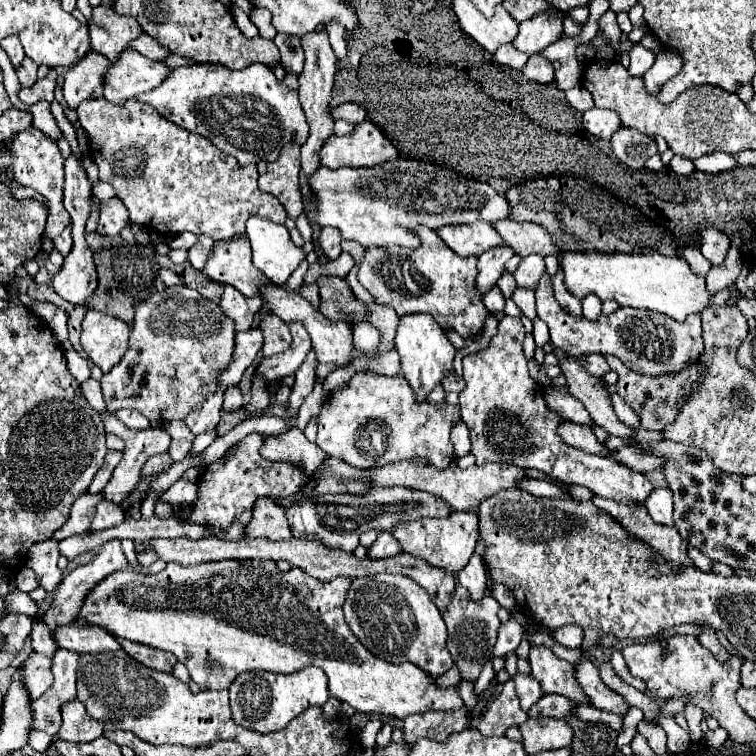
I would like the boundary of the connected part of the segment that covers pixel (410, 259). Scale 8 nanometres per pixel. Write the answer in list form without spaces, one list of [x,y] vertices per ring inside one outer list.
[[[417,226],[415,234],[421,240],[419,248],[365,248],[365,258],[359,264],[357,280],[367,288],[377,304],[389,306],[397,316],[427,312],[443,330],[455,330],[463,338],[479,334],[487,320],[487,308],[477,294],[477,256],[457,256],[435,230]]]

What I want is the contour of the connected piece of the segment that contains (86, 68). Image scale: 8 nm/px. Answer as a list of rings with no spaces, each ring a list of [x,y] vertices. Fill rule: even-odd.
[[[87,54],[81,62],[71,66],[65,74],[63,82],[63,96],[69,108],[77,110],[77,106],[87,98],[101,98],[103,96],[103,74],[109,68],[109,60],[101,54]]]

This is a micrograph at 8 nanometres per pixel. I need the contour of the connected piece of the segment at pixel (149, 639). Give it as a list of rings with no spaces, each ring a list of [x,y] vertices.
[[[221,560],[221,562],[207,562],[207,564],[189,566],[189,568],[179,566],[179,564],[173,562],[173,564],[167,564],[167,568],[163,572],[149,574],[149,576],[141,576],[141,574],[133,574],[133,572],[113,572],[113,574],[109,574],[107,578],[103,578],[85,596],[85,602],[83,602],[81,610],[77,612],[77,618],[85,620],[89,624],[97,624],[97,626],[105,628],[107,632],[111,632],[113,636],[127,638],[131,642],[139,642],[139,644],[145,644],[145,646],[151,646],[151,648],[175,654],[175,658],[187,666],[187,670],[191,674],[191,680],[197,682],[199,686],[207,686],[209,690],[225,690],[225,688],[229,688],[229,684],[235,680],[235,676],[239,672],[247,672],[247,670],[267,670],[267,672],[291,674],[291,672],[297,672],[297,670],[301,670],[305,666],[319,666],[327,674],[329,694],[335,696],[341,702],[347,702],[357,712],[365,712],[365,714],[375,712],[375,714],[395,716],[395,718],[403,720],[403,718],[407,718],[409,714],[415,714],[415,712],[421,714],[421,712],[427,712],[427,710],[455,710],[455,708],[461,708],[463,700],[461,700],[459,692],[455,690],[455,686],[451,686],[451,688],[437,688],[435,680],[429,674],[425,674],[421,668],[417,668],[415,664],[411,664],[411,662],[389,664],[389,662],[373,656],[361,642],[357,642],[357,638],[353,636],[353,632],[349,630],[349,626],[347,626],[345,618],[343,618],[343,602],[345,602],[347,592],[349,592],[349,582],[351,582],[351,578],[345,578],[345,576],[333,578],[329,582],[323,582],[323,580],[307,576],[299,568],[291,568],[287,572],[281,572],[275,562],[263,562],[263,560],[245,560],[245,562],[241,562],[241,560]]]

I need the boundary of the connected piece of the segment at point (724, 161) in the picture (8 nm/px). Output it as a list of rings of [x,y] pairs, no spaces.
[[[717,152],[717,154],[705,156],[705,158],[695,158],[693,164],[701,172],[723,172],[723,170],[731,170],[737,166],[735,158],[725,152]]]

